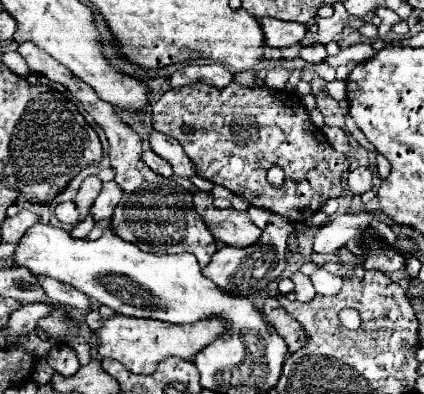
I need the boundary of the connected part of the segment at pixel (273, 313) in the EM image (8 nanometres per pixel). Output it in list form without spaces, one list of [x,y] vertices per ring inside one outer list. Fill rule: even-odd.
[[[267,298],[265,300],[265,306],[263,306],[263,314],[267,318],[267,322],[277,330],[277,334],[287,342],[289,346],[289,352],[297,352],[305,346],[305,330],[303,326],[291,318],[283,308],[281,304],[275,300],[275,298]]]

